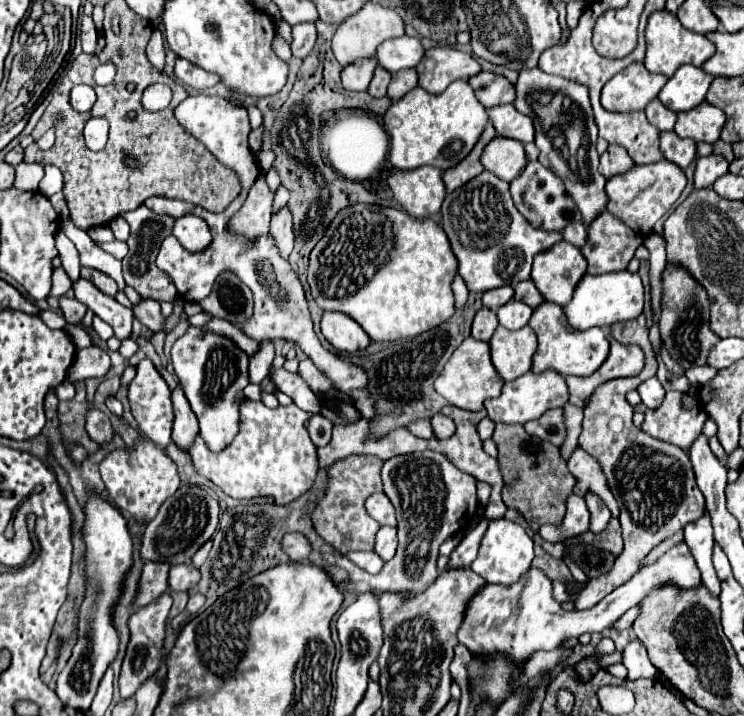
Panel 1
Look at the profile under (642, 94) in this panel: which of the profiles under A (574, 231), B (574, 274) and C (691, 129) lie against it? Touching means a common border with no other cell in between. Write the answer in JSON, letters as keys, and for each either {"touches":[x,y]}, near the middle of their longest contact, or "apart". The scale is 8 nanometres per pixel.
{"A":"apart","B":"apart","C":"apart"}

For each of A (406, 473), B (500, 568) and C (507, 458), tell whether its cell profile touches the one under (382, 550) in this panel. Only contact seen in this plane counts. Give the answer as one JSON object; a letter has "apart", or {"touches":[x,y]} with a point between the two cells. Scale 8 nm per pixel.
{"A":{"touches":[396,547]},"B":"apart","C":"apart"}

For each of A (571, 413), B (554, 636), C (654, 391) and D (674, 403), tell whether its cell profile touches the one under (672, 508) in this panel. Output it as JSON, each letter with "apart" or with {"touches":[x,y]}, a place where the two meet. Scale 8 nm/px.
{"A":{"touches":[581,427]},"B":{"touches":[609,593]},"C":{"touches":[644,381]},"D":{"touches":[663,439]}}

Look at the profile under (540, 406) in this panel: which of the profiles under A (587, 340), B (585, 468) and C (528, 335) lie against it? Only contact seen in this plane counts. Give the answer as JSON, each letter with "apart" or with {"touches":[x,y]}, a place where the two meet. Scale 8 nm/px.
{"A":{"touches":[548,369]},"B":"apart","C":{"touches":[518,377]}}

